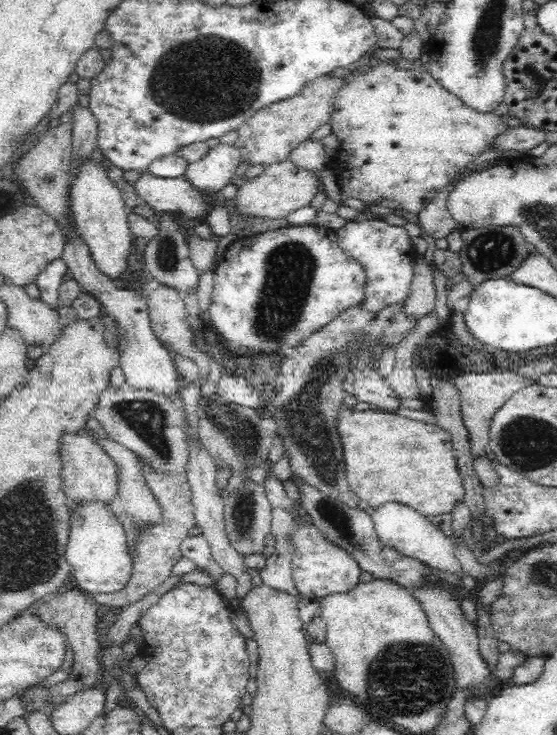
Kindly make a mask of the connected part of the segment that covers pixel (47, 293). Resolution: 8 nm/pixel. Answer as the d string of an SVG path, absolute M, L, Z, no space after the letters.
M62 258L48 263L48 266L38 274L35 283L40 290L39 299L52 310L58 310L59 288L64 282L64 274L68 270L67 264Z

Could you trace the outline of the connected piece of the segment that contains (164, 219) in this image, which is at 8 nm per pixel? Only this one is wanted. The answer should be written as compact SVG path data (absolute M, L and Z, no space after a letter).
M164 214L156 223L156 236L147 241L144 250L145 266L150 274L160 282L161 285L169 286L184 299L186 294L198 288L199 271L194 269L189 257L189 246L187 235L180 225L180 220L174 221L169 214Z

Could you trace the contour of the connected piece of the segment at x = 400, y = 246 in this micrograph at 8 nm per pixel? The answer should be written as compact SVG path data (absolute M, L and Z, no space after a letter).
M360 218L358 222L350 221L346 223L344 228L336 231L336 241L339 247L347 254L348 257L357 259L365 270L365 290L360 305L369 311L380 310L381 307L387 307L393 303L402 302L409 294L411 282L413 279L414 268L414 249L412 240L407 230L403 226L395 226L388 224L388 221L370 220L370 218Z

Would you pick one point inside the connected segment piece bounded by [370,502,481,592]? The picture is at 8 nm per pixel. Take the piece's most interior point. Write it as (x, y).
(404, 529)

